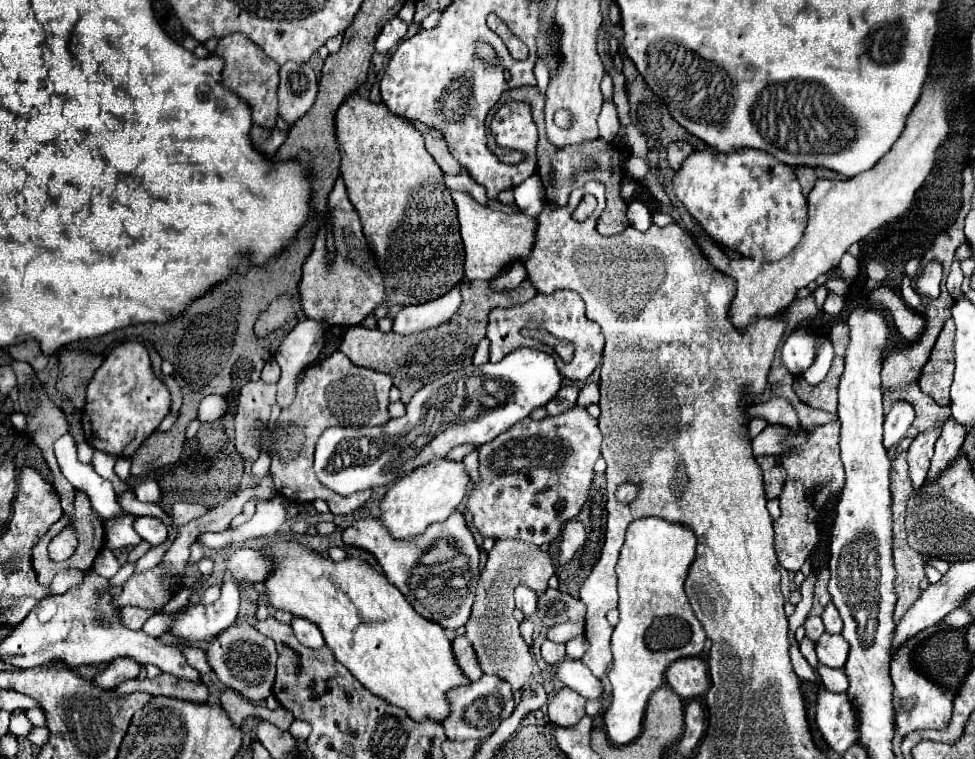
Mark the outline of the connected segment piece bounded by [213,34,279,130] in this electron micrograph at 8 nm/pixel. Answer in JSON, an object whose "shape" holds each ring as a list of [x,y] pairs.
{"shape":[[[229,34],[229,36],[221,38],[213,54],[223,58],[223,62],[225,62],[223,74],[221,74],[223,86],[227,90],[231,90],[233,94],[237,94],[251,108],[253,124],[267,128],[267,130],[275,130],[279,64],[275,64],[271,58],[267,58],[263,54],[263,50],[259,46],[255,46],[245,34]]]}

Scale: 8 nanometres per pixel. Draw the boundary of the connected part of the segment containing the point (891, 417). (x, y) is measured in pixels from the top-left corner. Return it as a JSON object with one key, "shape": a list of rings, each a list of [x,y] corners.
{"shape":[[[907,400],[893,402],[891,412],[885,416],[885,424],[883,424],[883,446],[891,448],[901,438],[905,438],[913,420],[915,420],[915,410]]]}

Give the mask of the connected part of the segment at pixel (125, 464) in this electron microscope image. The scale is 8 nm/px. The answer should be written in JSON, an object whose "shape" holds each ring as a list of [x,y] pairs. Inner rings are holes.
{"shape":[[[119,458],[117,464],[115,464],[115,474],[127,482],[131,478],[131,460],[125,460],[125,458]]]}

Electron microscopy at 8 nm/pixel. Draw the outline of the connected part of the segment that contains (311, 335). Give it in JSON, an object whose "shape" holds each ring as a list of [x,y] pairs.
{"shape":[[[305,318],[303,322],[297,322],[297,326],[283,338],[275,356],[281,366],[281,380],[277,384],[277,404],[281,410],[291,406],[295,400],[299,376],[317,360],[325,346],[327,330],[327,322]]]}

